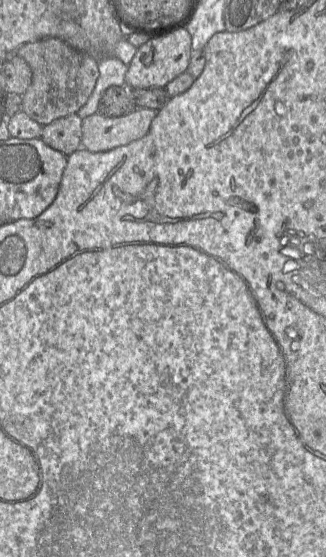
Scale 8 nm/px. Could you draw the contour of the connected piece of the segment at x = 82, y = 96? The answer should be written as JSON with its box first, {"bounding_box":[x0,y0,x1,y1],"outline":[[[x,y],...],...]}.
{"bounding_box":[16,37,99,125],"outline":[[[46,37],[18,47],[16,54],[31,67],[32,81],[22,95],[22,111],[41,125],[77,113],[88,101],[99,77],[98,60],[60,38]]]}

